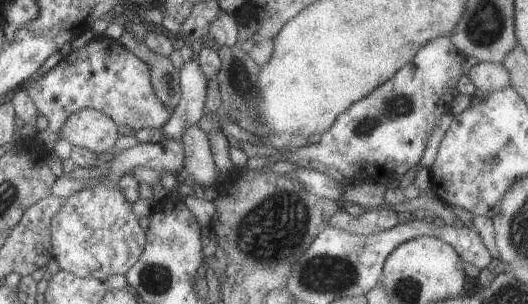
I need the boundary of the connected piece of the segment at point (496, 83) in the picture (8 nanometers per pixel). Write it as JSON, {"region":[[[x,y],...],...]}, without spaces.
{"region":[[[478,62],[470,67],[466,76],[474,87],[482,91],[483,94],[511,87],[508,71],[502,64]]]}

